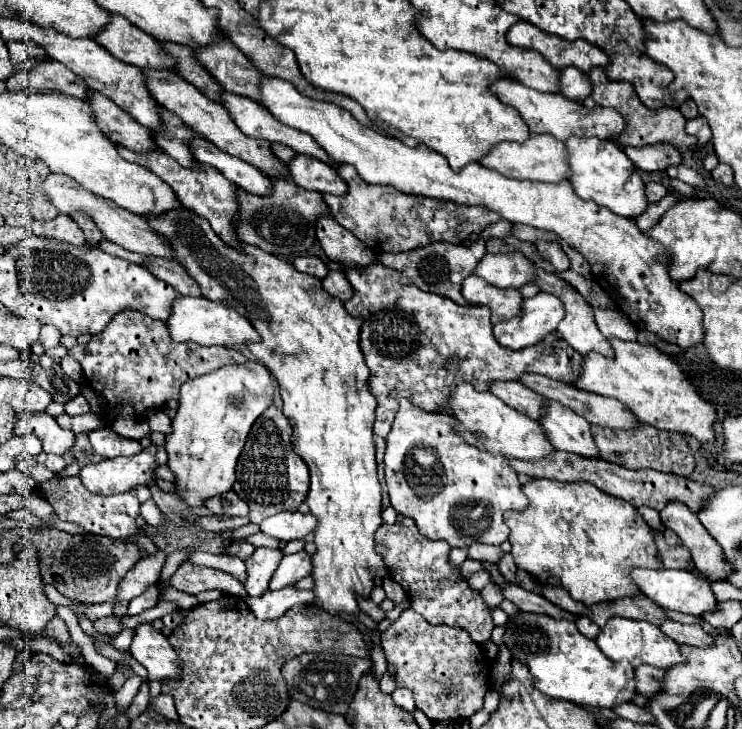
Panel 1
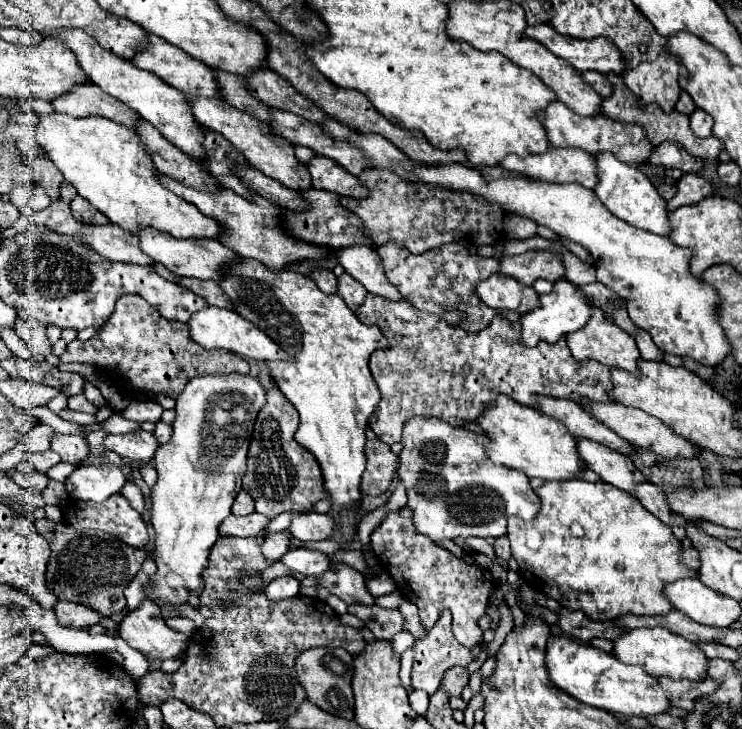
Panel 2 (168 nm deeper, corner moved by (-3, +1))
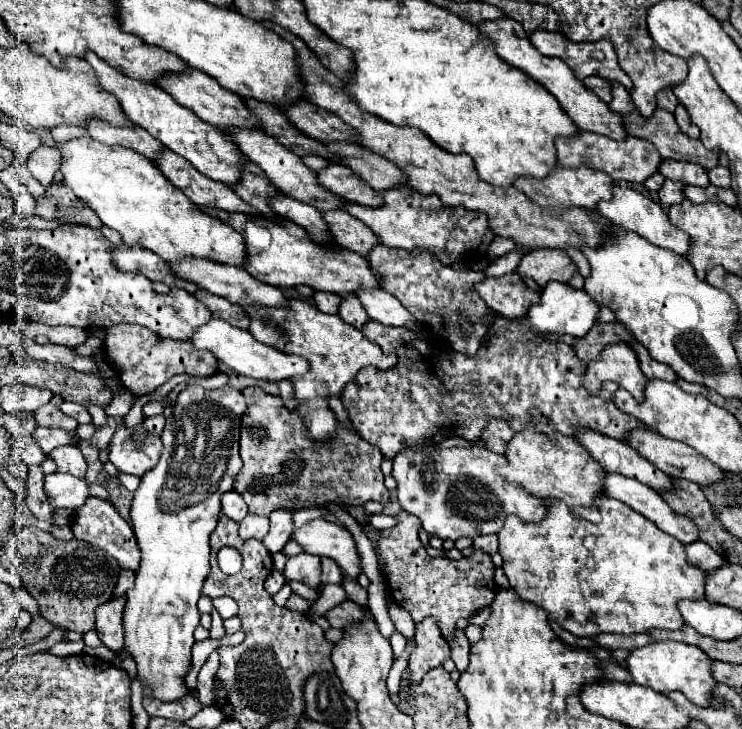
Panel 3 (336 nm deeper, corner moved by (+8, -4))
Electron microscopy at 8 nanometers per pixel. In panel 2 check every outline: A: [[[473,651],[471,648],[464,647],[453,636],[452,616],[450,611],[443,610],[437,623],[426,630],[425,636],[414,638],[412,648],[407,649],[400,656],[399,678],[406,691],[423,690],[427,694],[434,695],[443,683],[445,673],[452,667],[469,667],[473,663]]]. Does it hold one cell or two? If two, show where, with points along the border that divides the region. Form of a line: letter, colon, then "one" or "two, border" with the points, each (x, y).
A: two, border (412, 647), (413, 656), (410, 681), (414, 688)

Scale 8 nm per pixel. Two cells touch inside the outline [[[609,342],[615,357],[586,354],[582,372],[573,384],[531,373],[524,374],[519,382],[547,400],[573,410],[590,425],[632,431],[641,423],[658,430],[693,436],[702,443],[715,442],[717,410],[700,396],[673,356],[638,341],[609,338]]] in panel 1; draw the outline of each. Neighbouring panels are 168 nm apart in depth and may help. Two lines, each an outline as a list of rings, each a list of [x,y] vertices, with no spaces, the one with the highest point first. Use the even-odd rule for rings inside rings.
[[[609,338],[609,342],[615,357],[606,358],[598,353],[586,354],[582,372],[573,382],[576,388],[615,398],[628,407],[641,424],[693,436],[702,443],[715,442],[717,410],[700,396],[673,356],[638,341],[625,342]]]
[[[524,374],[523,377],[520,377],[520,381],[534,392],[545,396],[547,400],[552,400],[560,403],[565,408],[573,410],[585,418],[590,425],[602,426],[605,428],[613,428],[618,430],[634,430],[637,425],[639,425],[639,420],[637,416],[625,407],[622,402],[619,402],[615,398],[607,398],[606,396],[600,396],[600,394],[594,394],[593,392],[586,392],[585,390],[576,388],[576,385],[565,384],[562,381],[554,380],[546,376],[539,374]]]

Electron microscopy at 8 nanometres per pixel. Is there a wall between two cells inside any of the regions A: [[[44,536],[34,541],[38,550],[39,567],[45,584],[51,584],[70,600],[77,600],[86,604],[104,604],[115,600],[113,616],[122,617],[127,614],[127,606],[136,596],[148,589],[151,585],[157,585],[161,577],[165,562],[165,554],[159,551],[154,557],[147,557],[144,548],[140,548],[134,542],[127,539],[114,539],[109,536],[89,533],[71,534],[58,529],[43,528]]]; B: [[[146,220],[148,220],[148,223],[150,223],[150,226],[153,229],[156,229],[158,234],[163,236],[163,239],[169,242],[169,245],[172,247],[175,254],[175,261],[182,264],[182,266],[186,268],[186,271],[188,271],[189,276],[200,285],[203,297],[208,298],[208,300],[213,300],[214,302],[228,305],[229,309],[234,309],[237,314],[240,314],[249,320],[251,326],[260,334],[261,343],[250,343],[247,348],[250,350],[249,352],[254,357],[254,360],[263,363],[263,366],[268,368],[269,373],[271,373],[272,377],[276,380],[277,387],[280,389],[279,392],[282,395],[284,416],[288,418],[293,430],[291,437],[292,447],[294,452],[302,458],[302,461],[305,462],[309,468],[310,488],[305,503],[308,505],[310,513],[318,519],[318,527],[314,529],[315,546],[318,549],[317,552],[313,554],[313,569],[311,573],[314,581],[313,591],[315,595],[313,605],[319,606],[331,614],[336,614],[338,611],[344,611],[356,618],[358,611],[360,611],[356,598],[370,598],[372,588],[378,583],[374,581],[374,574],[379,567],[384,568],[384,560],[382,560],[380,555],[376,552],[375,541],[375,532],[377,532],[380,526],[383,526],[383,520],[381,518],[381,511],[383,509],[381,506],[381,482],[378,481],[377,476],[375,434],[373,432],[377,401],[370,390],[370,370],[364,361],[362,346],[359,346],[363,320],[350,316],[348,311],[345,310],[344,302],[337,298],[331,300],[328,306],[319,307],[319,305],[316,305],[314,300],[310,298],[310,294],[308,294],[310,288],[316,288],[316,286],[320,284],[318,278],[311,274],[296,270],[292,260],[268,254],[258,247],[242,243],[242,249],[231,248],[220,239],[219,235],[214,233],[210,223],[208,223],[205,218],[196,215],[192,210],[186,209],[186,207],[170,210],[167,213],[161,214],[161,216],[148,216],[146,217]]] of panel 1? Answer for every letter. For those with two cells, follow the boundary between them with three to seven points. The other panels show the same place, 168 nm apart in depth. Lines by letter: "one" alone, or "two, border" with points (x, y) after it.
A: two, border (146, 557), (140, 559), (119, 581), (116, 587), (115, 599)
B: one

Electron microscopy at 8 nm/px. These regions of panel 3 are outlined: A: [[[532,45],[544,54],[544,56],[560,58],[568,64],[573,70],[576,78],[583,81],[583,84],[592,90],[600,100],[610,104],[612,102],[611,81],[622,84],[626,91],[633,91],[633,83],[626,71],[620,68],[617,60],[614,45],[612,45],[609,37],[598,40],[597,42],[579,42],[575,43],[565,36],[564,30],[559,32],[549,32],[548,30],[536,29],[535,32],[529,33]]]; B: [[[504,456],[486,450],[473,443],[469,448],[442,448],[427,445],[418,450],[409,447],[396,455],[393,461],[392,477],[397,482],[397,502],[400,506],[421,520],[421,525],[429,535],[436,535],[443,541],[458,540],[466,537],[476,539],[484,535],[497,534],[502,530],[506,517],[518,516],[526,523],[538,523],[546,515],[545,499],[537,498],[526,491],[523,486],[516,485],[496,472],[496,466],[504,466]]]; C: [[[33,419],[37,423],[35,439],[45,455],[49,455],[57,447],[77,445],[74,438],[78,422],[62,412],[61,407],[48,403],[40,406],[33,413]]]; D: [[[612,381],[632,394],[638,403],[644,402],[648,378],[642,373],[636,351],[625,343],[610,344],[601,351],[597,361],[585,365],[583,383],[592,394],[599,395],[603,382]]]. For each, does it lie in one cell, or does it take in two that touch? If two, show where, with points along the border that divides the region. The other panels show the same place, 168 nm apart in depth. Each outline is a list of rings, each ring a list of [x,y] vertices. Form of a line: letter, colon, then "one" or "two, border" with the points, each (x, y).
A: two, border (582, 80), (589, 75), (595, 74), (610, 81)
B: one
C: two, border (37, 426), (56, 427), (73, 433)
D: one

